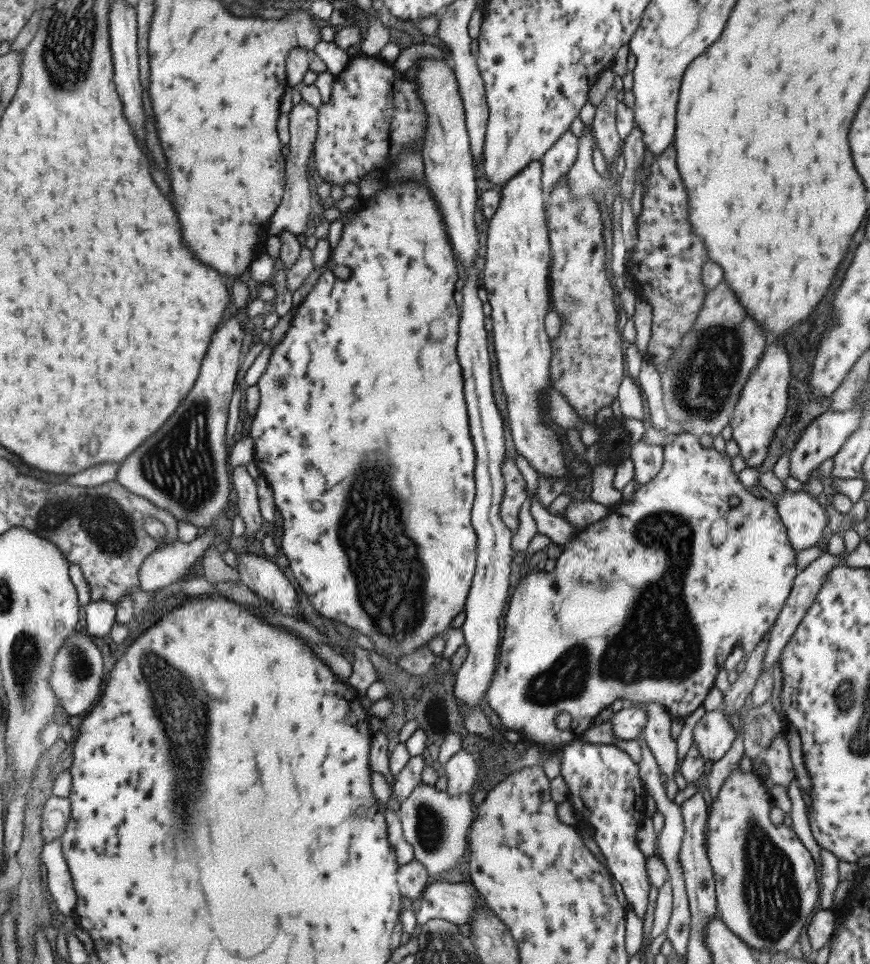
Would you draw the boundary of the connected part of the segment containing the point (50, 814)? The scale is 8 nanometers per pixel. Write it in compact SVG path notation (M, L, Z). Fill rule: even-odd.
M50 797L43 803L40 814L40 832L43 844L60 838L69 817L70 804L66 798Z

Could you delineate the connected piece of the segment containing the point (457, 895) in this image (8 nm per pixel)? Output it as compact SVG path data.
M434 881L421 893L419 910L414 914L416 928L431 919L441 919L455 925L468 924L468 920L483 898L470 881L448 883Z

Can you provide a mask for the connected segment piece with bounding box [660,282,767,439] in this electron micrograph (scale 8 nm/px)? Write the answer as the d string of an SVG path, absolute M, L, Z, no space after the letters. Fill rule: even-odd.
M720 282L704 294L702 305L703 308L699 308L695 323L681 337L660 372L662 404L667 420L677 422L683 433L692 434L698 439L705 435L715 438L730 422L739 393L744 388L744 382L758 364L767 345L764 330L745 313L734 292L724 282Z

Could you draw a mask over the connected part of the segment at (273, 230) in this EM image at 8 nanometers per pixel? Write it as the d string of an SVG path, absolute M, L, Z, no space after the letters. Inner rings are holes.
M302 101L291 107L288 113L289 141L285 145L288 153L284 157L285 188L283 188L283 196L279 206L275 208L273 216L269 218L269 236L277 236L282 229L288 230L295 238L310 233L312 226L309 224L308 218L311 196L309 194L309 184L305 178L305 168L307 168L307 160L309 160L309 156L312 154L316 128L316 108Z

